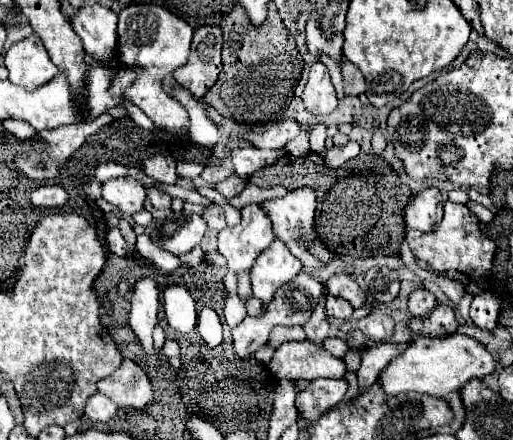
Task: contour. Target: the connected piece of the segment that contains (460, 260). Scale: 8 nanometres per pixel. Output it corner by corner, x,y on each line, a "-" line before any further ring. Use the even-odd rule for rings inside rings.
446,202
444,204
444,218
440,222
440,226
430,232
418,232
418,230
406,230
406,240
410,244
412,254
430,264
436,272
446,272
446,270
460,270
464,274
468,274
470,278
476,278
484,284
490,282
490,270
492,270
492,258
496,252
496,246
490,238
486,238
480,232
478,220
472,212
468,212
468,208
464,204
454,204
454,202

